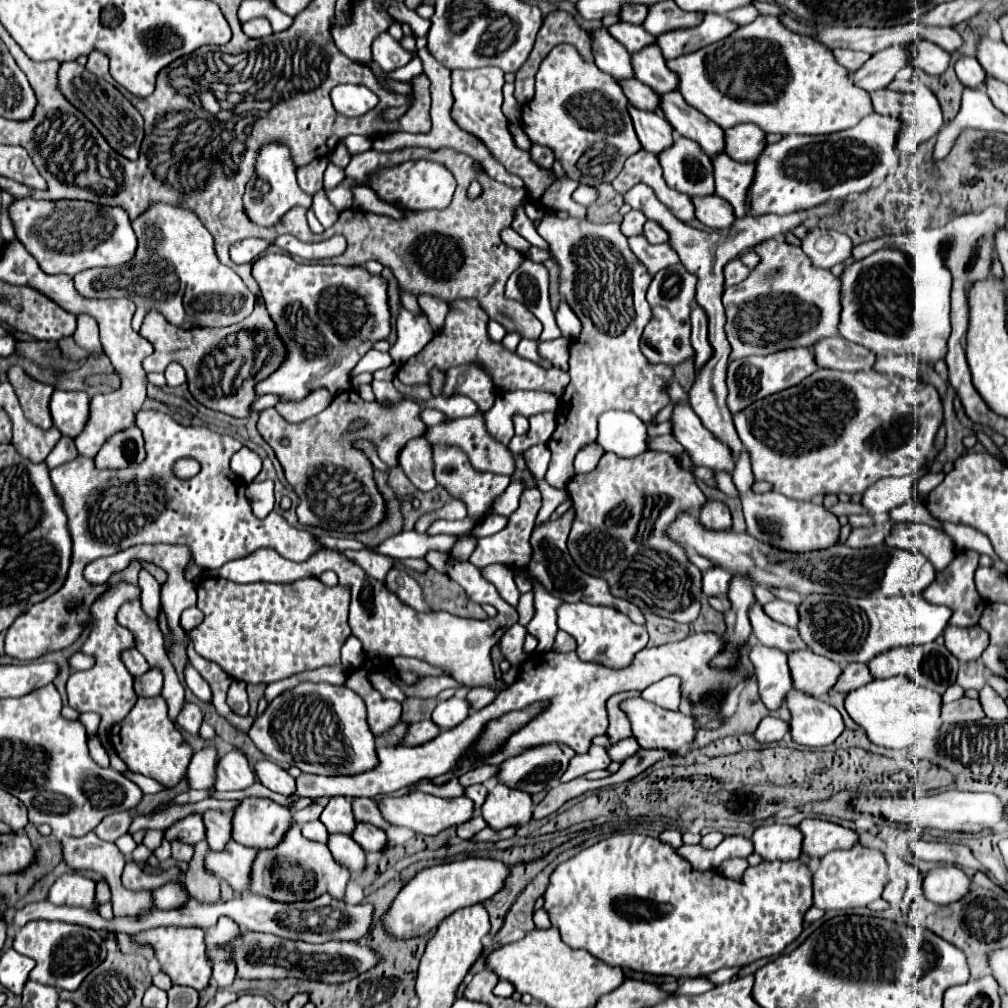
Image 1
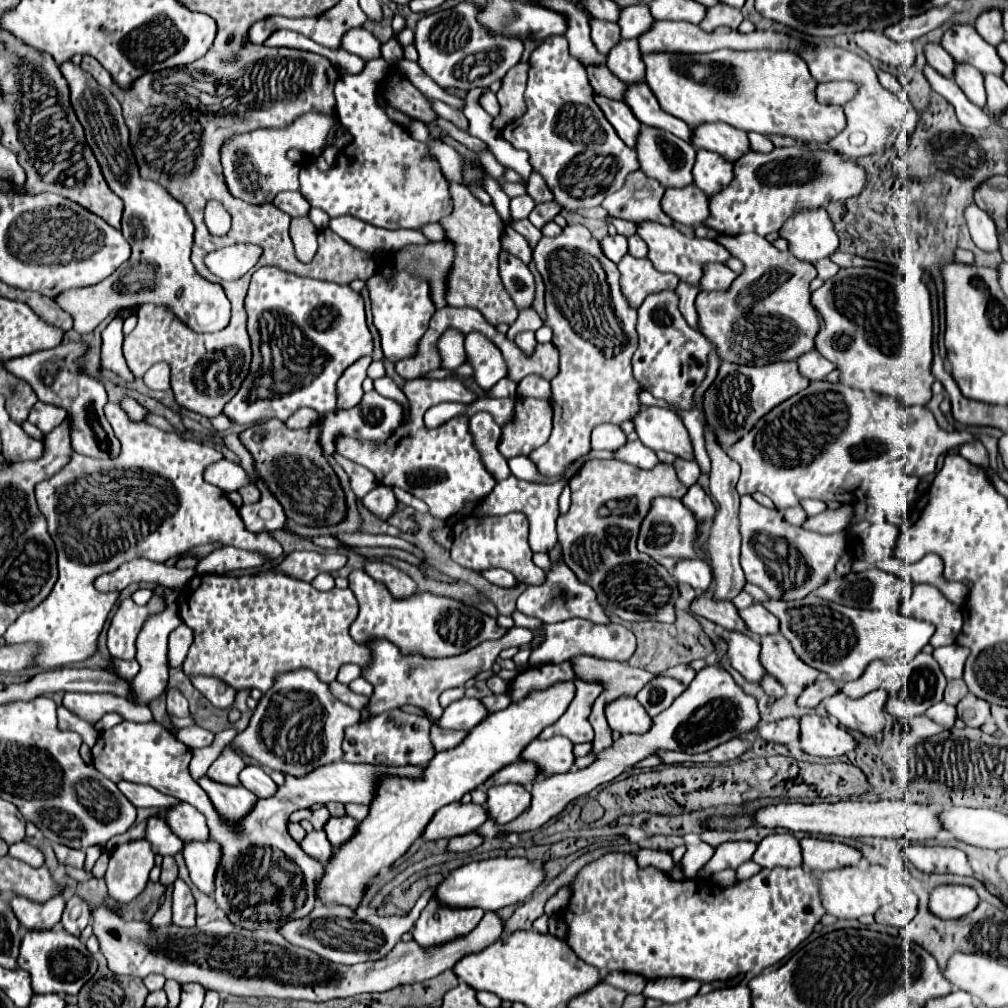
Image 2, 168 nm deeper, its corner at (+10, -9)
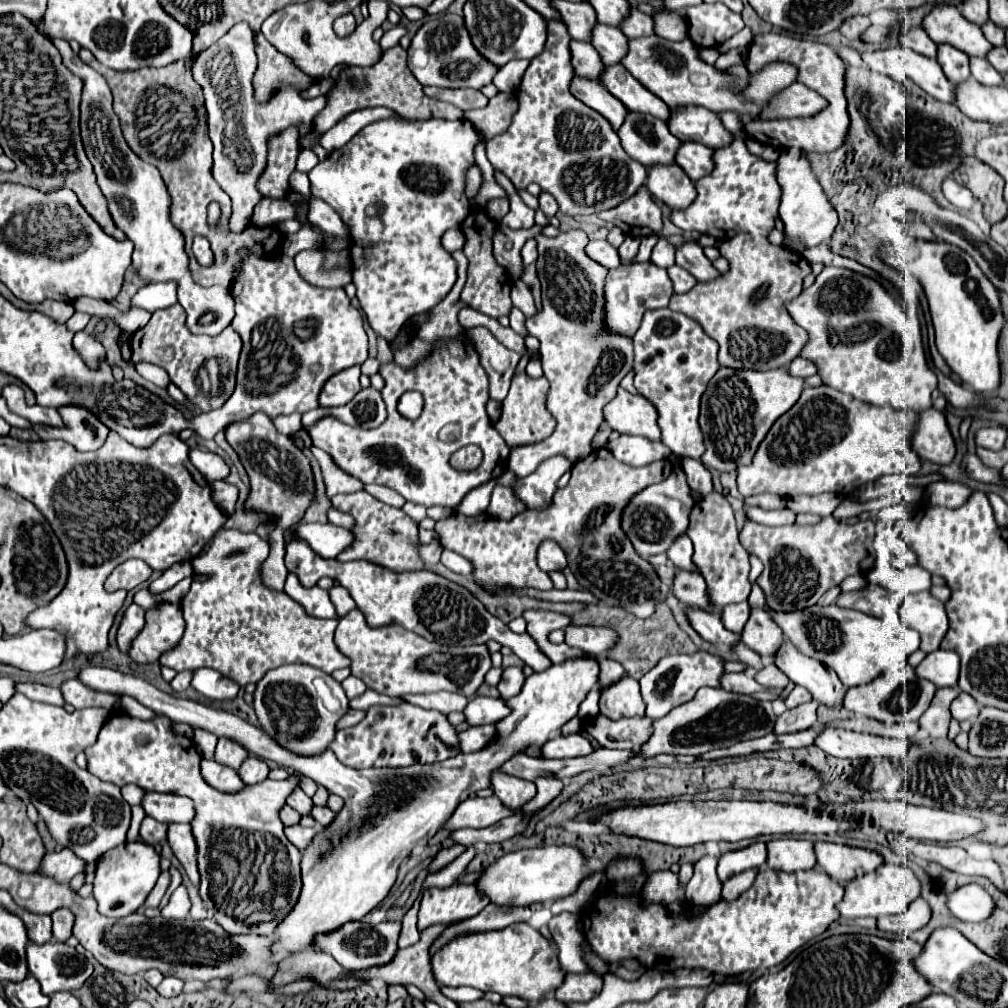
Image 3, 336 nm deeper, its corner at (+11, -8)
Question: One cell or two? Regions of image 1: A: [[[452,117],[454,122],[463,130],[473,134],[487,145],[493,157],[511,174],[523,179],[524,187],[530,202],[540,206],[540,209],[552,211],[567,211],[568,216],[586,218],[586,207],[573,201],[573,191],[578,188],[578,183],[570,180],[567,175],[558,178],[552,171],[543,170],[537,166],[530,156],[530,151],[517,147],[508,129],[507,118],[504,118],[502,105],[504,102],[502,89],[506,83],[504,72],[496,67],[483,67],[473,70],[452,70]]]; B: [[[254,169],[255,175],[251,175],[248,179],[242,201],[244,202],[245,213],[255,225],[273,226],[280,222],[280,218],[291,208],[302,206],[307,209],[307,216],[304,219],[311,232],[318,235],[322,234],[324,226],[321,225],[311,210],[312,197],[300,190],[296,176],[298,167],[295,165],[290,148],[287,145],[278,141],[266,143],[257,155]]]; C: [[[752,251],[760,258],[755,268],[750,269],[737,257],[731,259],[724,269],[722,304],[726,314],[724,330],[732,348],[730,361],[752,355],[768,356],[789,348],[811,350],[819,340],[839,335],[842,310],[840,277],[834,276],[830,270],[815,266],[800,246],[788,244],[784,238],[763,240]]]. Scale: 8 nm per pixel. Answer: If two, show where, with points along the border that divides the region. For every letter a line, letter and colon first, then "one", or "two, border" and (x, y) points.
A: one
B: one
C: two, border (750, 269), (742, 281), (724, 287)

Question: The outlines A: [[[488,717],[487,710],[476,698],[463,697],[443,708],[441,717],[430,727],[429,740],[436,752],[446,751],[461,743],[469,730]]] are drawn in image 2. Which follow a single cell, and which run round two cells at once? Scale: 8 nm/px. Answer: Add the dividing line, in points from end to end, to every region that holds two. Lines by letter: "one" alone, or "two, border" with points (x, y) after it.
A: two, border (435, 724), (443, 728), (467, 731)

